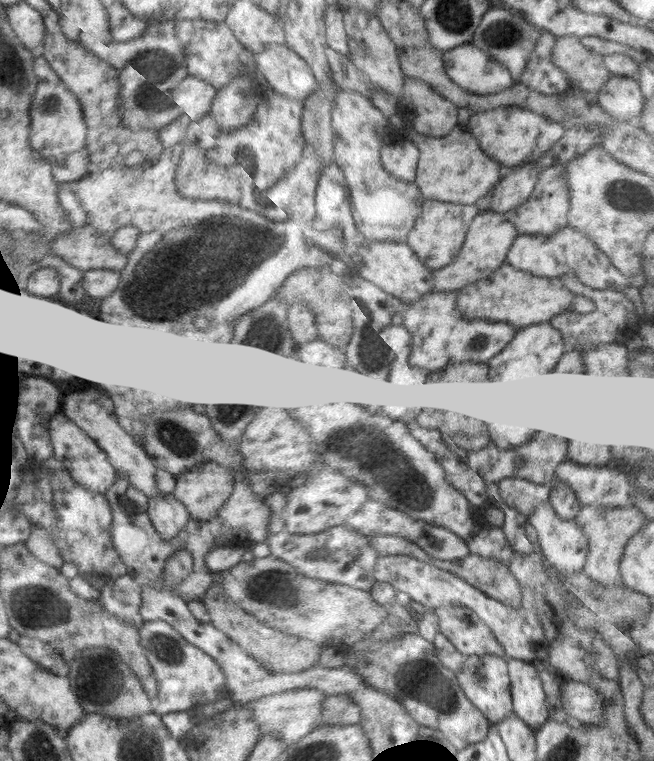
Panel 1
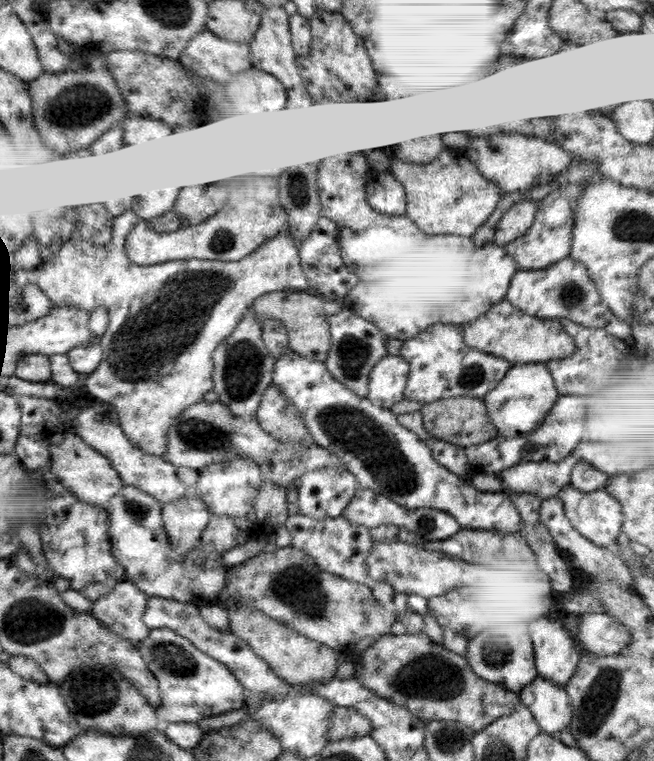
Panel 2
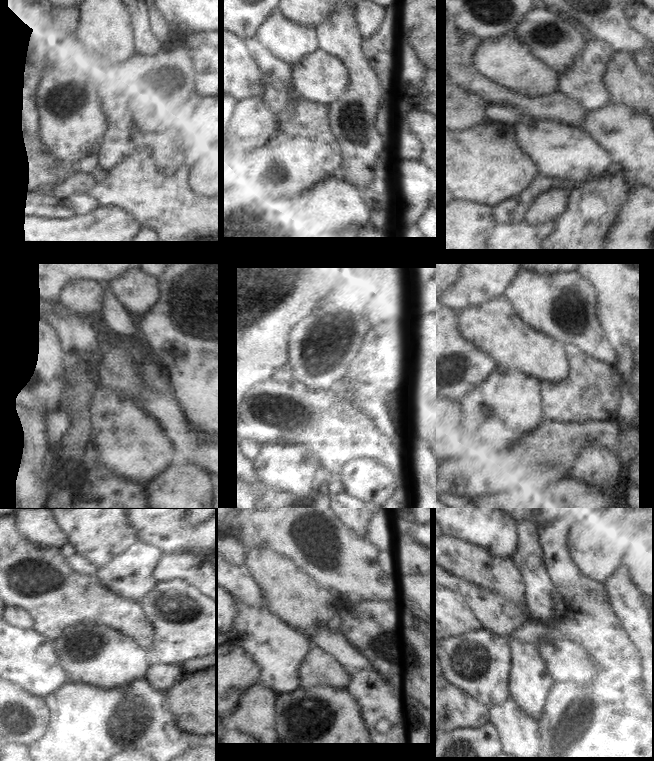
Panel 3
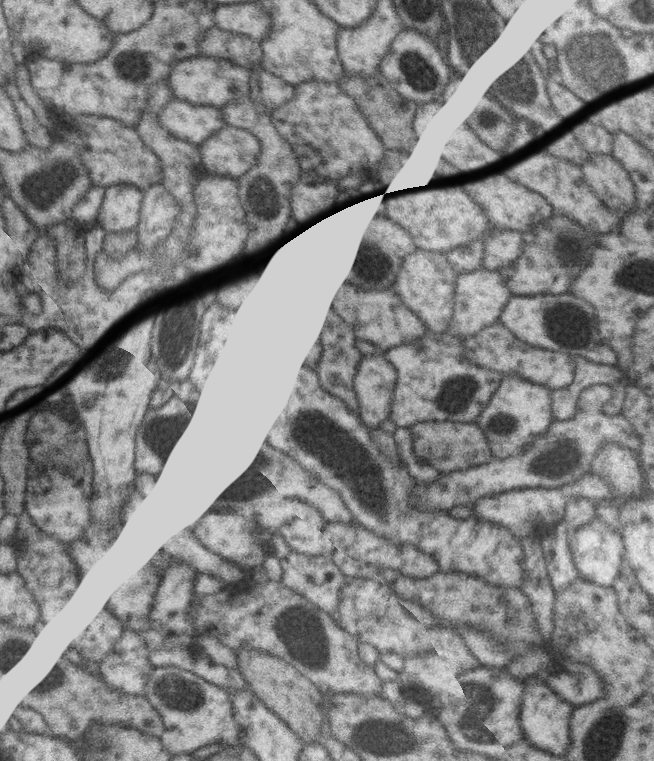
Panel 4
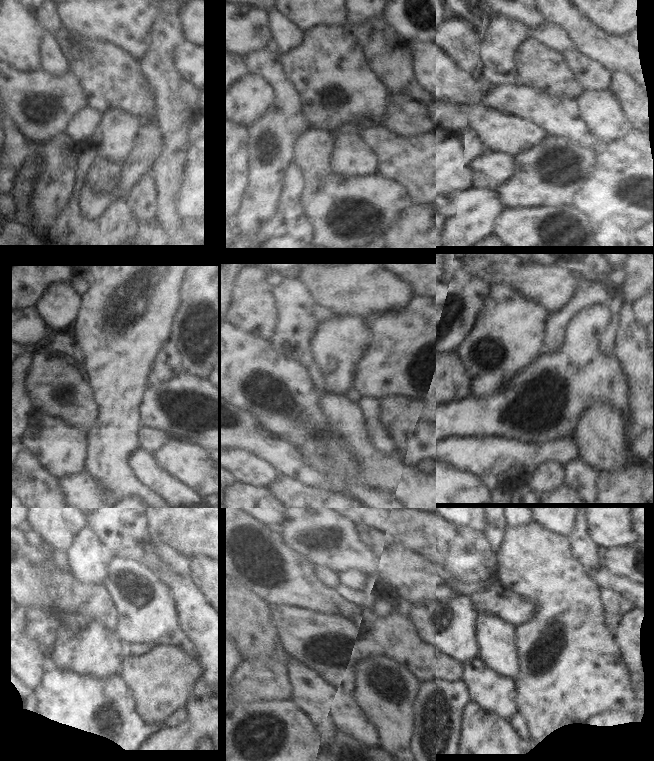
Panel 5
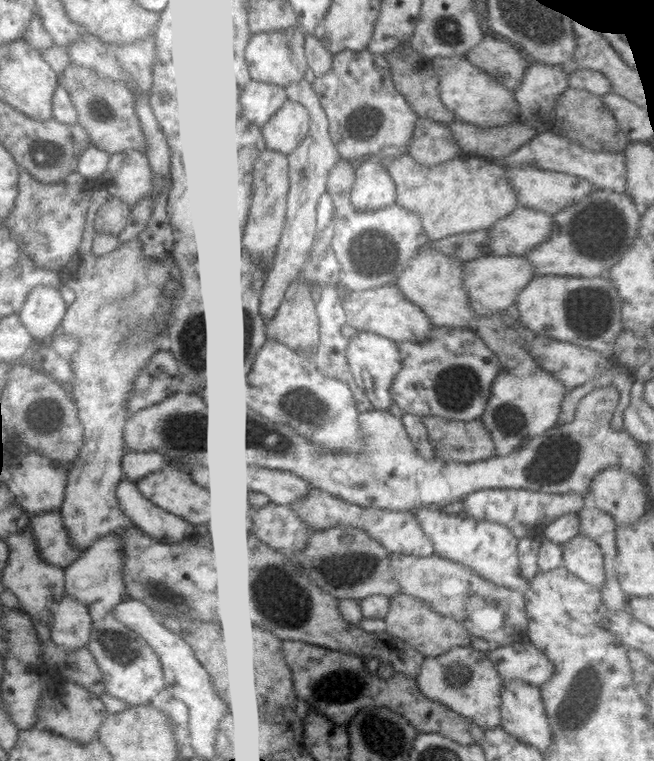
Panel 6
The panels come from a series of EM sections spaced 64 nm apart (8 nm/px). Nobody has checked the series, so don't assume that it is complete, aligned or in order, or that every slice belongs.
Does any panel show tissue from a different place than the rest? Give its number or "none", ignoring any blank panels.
none

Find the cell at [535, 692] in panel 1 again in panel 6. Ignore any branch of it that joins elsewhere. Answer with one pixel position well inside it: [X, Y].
[522, 715]

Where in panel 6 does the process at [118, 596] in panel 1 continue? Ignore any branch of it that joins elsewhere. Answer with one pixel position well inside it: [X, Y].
[71, 625]

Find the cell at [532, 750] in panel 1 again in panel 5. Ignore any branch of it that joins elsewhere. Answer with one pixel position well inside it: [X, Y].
[494, 693]

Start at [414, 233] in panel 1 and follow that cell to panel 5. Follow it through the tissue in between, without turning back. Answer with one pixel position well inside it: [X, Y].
[420, 236]

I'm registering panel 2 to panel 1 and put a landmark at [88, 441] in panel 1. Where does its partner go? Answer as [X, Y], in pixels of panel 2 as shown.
[92, 450]

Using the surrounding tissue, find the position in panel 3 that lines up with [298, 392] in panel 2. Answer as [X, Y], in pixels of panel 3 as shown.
[381, 373]

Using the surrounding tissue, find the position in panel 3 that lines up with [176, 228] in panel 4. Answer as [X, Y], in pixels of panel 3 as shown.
[265, 145]

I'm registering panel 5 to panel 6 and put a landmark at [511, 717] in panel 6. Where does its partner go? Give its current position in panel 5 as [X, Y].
[488, 654]

